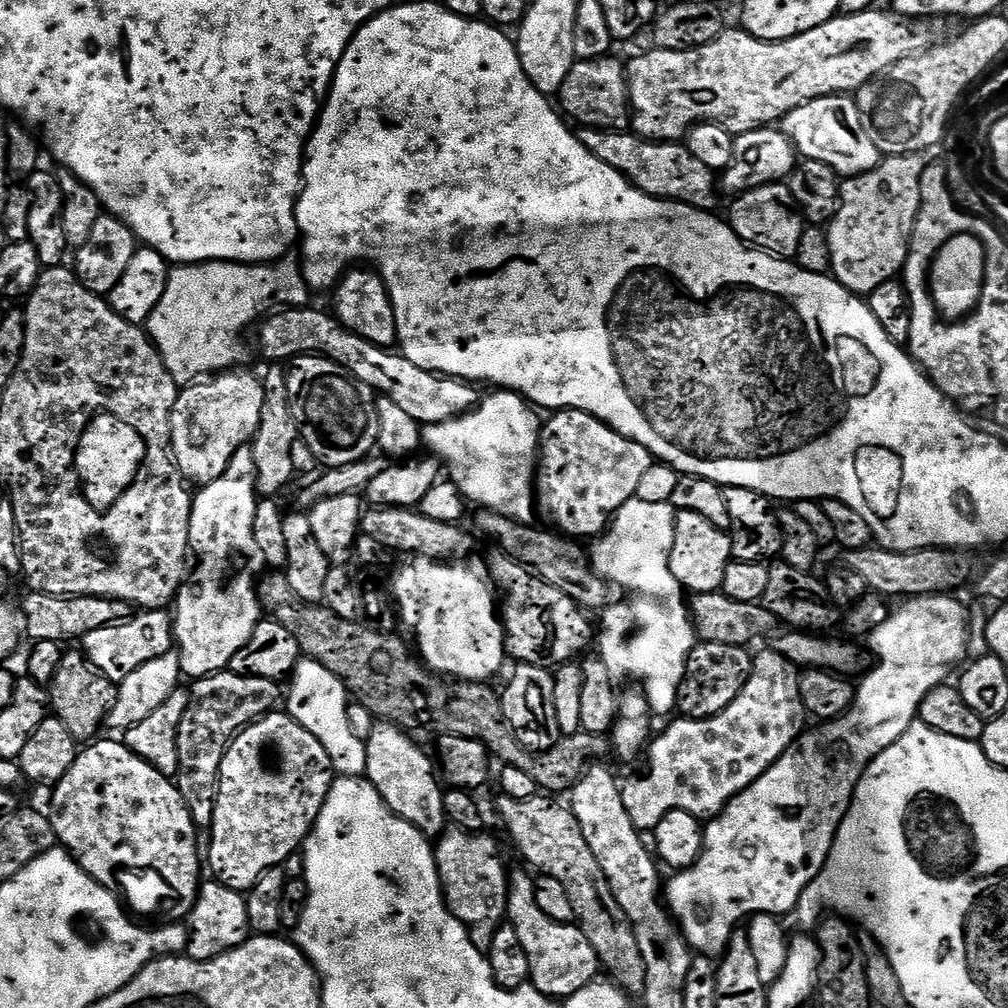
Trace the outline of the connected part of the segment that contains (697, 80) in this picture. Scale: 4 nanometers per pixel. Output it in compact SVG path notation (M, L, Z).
M869 10L850 14L849 12L837 14L831 20L822 22L822 26L814 26L814 30L806 30L806 34L798 34L794 38L785 40L759 40L743 30L726 30L714 42L703 44L697 48L683 48L683 50L666 50L665 48L653 47L652 52L644 52L641 56L636 56L631 61L627 61L628 69L628 98L630 108L634 115L631 117L630 124L637 136L643 136L645 140L662 140L665 142L680 142L687 137L688 133L696 127L697 124L714 123L720 124L727 132L739 134L741 132L753 132L759 128L766 128L775 125L784 119L784 116L798 106L802 106L811 100L817 100L823 96L834 96L837 94L855 94L863 84L869 84L876 76L882 75L887 68L893 68L898 62L906 58L916 56L920 52L937 43L938 36L931 28L929 21L924 18L905 18L896 15L895 11L880 12L881 10Z

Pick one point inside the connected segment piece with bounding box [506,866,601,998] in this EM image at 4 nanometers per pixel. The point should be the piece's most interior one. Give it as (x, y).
(562, 961)

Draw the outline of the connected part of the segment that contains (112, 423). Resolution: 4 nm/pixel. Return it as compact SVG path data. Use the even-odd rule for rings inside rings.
M97 415L80 439L74 465L87 501L103 514L111 511L137 478L145 456L145 440L129 423L123 422L116 415Z

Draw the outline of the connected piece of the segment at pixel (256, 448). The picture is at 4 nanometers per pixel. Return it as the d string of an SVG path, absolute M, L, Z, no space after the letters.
M272 366L268 373L263 373L264 397L262 398L262 418L256 431L256 435L250 441L250 447L254 454L254 466L256 467L256 491L261 497L276 498L279 492L291 482L297 475L293 463L293 445L298 439L296 419L292 413L292 396L288 392L288 373L283 367Z

